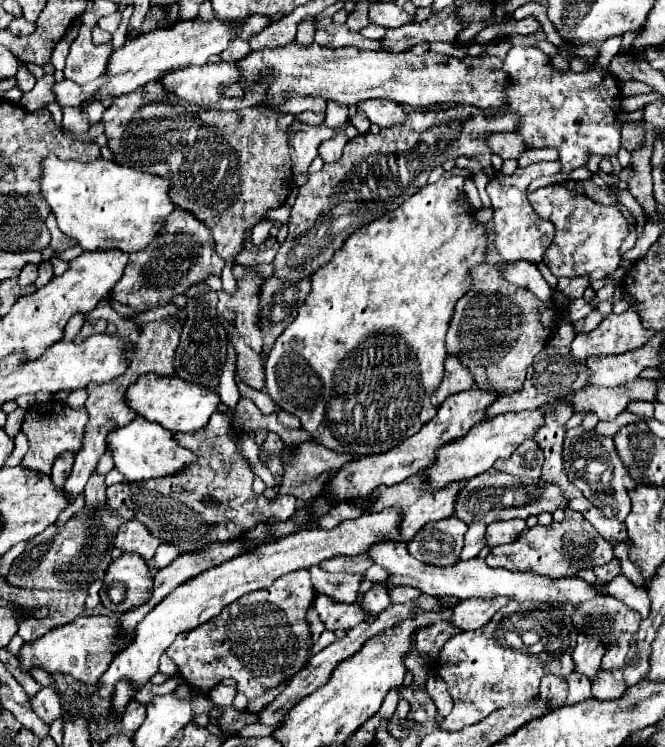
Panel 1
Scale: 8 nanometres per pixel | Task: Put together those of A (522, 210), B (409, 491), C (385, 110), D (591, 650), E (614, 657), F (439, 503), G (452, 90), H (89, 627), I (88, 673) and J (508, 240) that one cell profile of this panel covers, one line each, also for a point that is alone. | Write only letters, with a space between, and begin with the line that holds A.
A J
B F
C
D
E
G
H I

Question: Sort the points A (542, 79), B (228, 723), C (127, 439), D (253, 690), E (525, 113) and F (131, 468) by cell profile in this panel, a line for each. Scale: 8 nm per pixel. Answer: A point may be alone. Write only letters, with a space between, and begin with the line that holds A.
A E
B
C F
D

